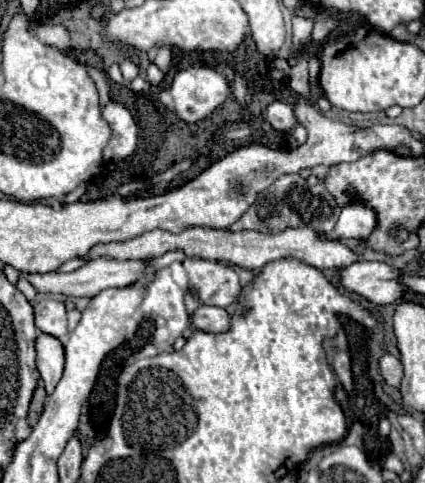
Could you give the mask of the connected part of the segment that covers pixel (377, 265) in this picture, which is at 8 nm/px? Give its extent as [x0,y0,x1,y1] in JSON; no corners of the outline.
[338,262,406,304]

